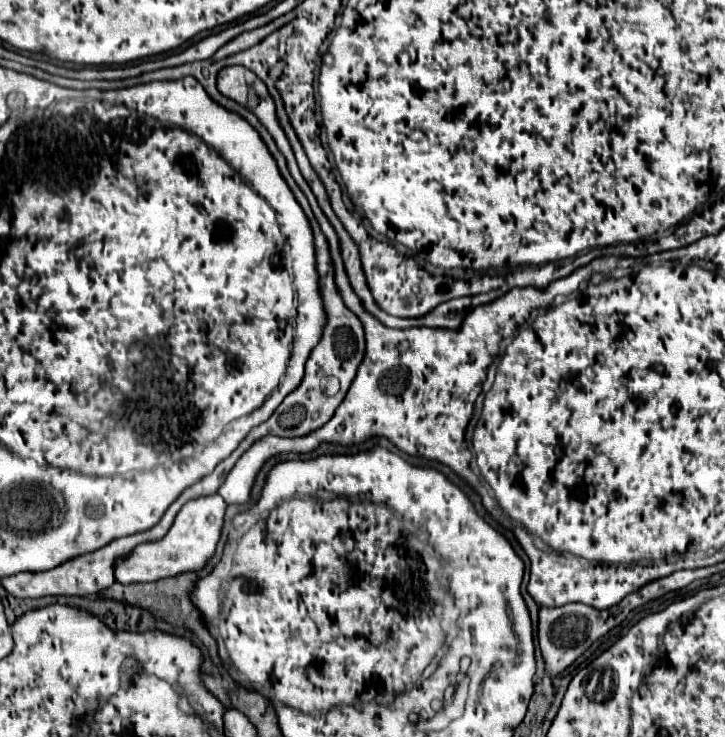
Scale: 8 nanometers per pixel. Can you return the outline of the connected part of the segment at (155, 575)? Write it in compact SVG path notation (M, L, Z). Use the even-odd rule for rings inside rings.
M218 494L188 500L162 540L150 544L144 542L142 546L136 546L126 558L118 558L118 562L114 562L116 582L120 584L156 582L160 578L200 570L206 564L206 560L214 556L224 522L224 510L226 510L226 502Z

